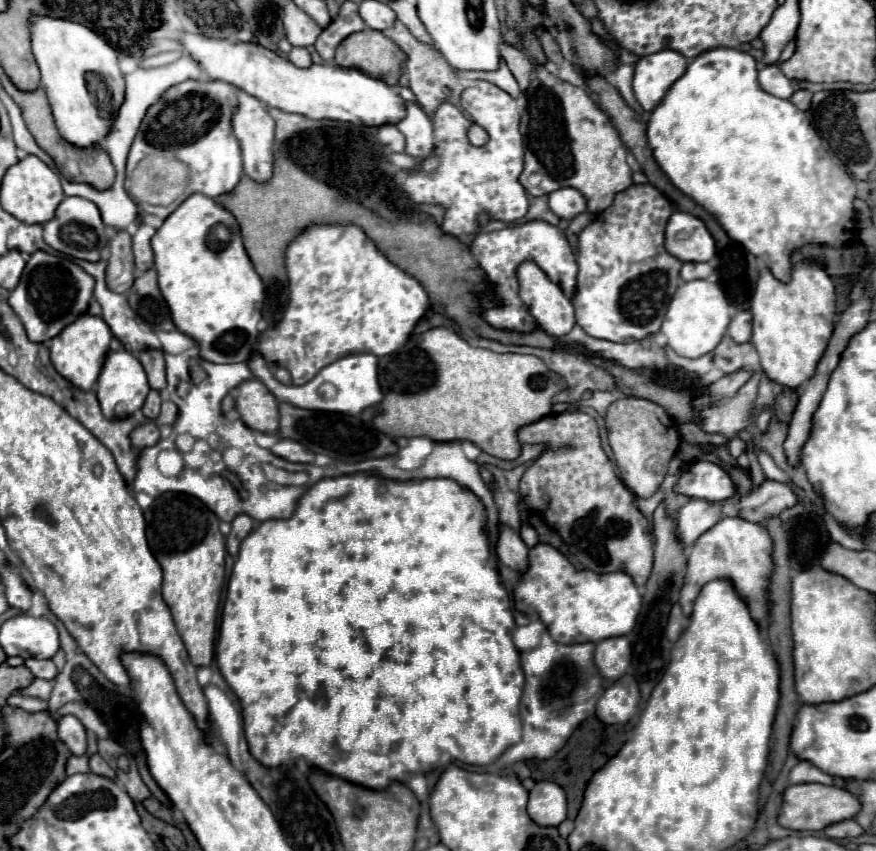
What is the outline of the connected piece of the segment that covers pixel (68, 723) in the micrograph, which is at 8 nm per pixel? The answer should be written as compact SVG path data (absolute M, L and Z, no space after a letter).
M75 716L59 718L59 738L67 744L71 754L75 756L87 754L87 734L83 724Z

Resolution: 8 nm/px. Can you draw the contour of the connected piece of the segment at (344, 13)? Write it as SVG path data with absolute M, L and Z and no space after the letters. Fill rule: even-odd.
M343 2L339 12L337 12L337 18L327 28L323 28L321 36L315 42L315 50L319 52L319 56L323 60L331 62L339 42L343 38L347 38L349 34L359 32L359 30L365 28L365 24L363 24L363 20L361 20L357 10L359 10L359 6L355 2Z

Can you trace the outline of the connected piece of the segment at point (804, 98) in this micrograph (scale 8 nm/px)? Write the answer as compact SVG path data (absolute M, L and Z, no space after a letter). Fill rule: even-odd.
M797 90L793 96L791 96L791 102L799 108L799 110L809 110L809 106L811 106L811 98L813 98L813 94L809 92L809 90Z

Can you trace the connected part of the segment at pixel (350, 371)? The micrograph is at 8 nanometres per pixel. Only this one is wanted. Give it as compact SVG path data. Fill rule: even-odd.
M253 354L249 360L249 368L255 378L259 378L271 394L279 402L295 404L297 408L307 408L307 410L323 410L323 412L341 412L341 414L359 414L363 408L379 404L383 394L377 382L377 356L373 354L349 354L345 358L335 360L333 364L325 366L311 382L303 386L285 386L279 380L275 380L269 364L261 354Z

